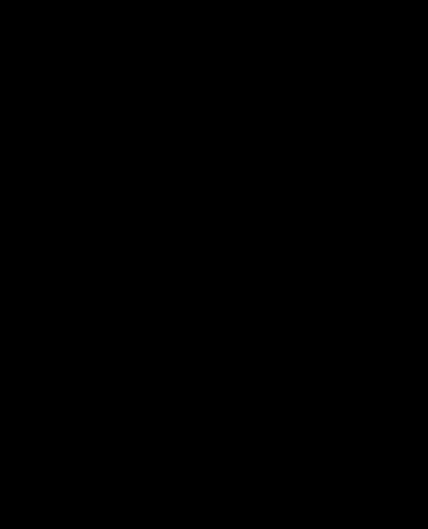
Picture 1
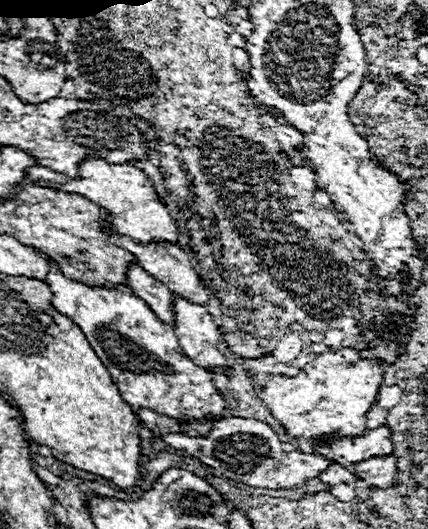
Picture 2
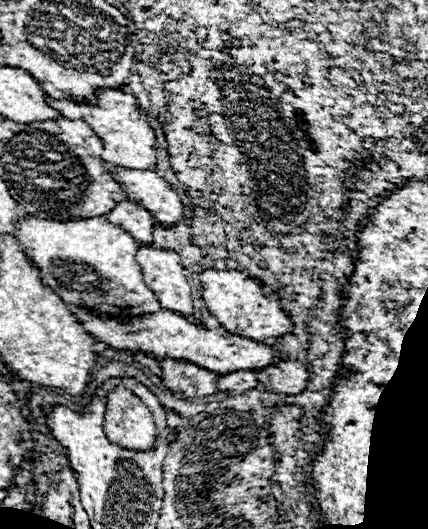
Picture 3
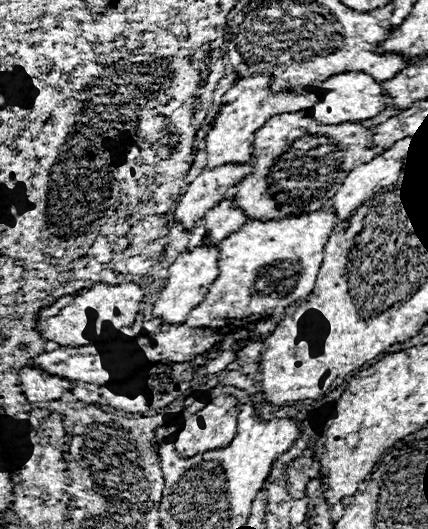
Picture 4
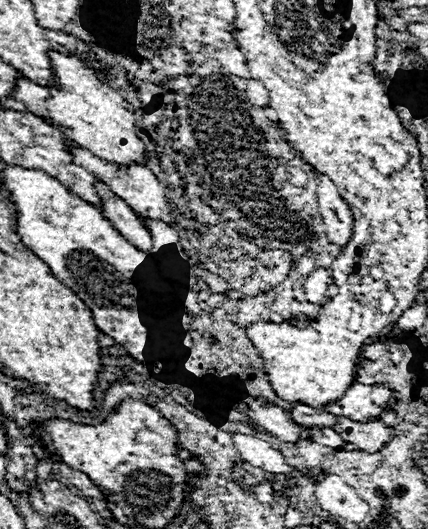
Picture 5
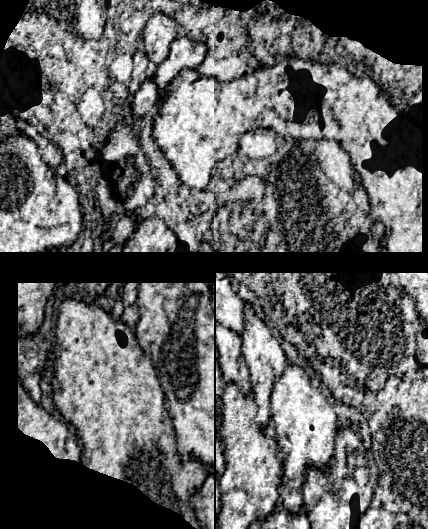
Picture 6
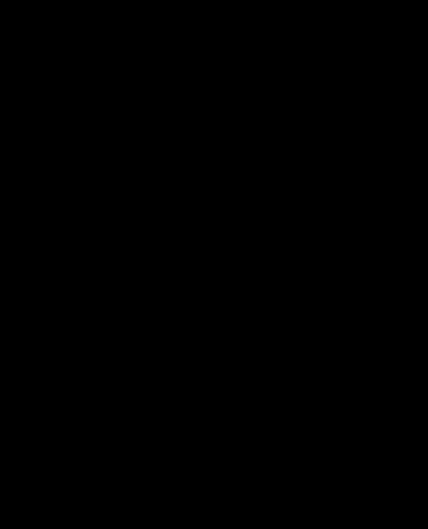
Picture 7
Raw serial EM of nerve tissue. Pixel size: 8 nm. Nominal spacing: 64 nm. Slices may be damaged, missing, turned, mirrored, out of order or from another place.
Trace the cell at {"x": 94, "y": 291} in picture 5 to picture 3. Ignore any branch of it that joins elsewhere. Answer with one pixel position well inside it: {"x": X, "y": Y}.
{"x": 90, "y": 262}

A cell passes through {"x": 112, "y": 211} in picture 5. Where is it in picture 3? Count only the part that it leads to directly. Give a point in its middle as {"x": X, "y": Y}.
{"x": 137, "y": 220}

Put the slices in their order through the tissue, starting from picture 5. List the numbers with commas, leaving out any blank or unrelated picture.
5, 6, 2, 4, 3

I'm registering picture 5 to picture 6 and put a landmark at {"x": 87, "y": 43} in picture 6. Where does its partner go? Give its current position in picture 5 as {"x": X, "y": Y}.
{"x": 315, "y": 490}

